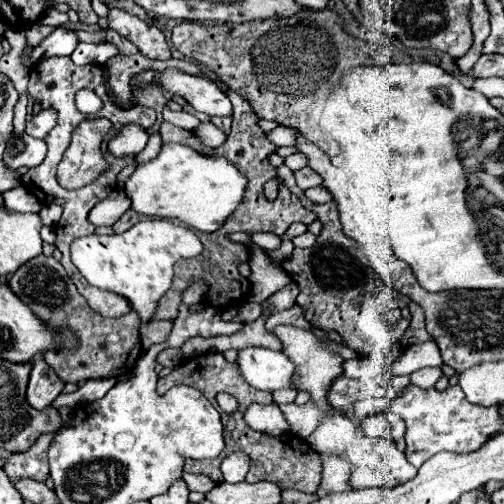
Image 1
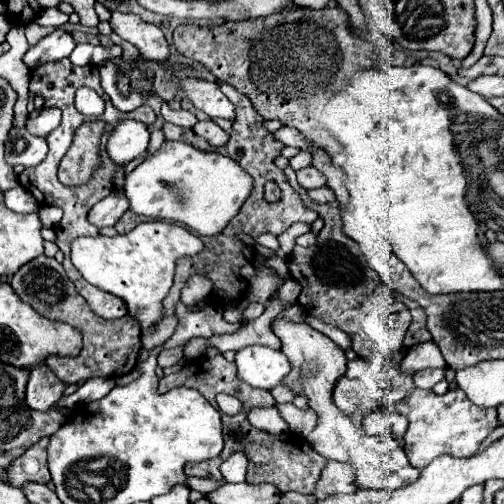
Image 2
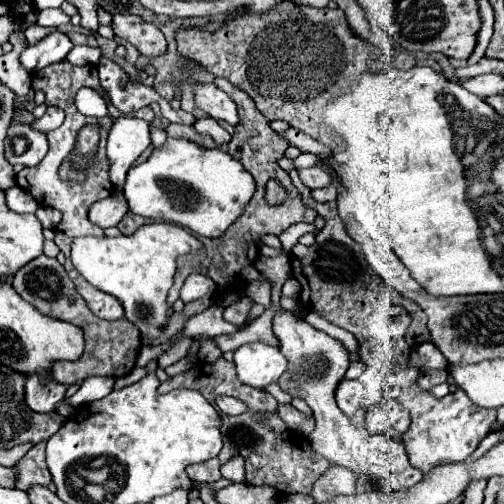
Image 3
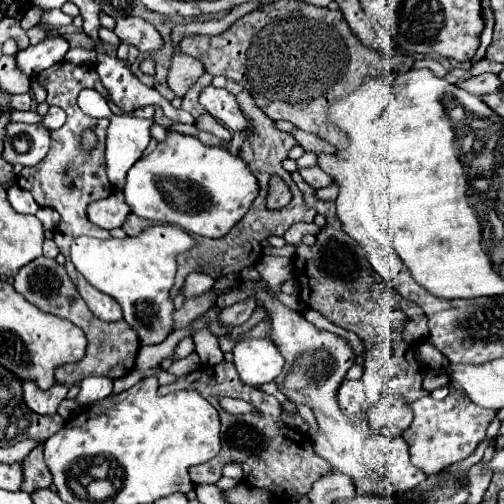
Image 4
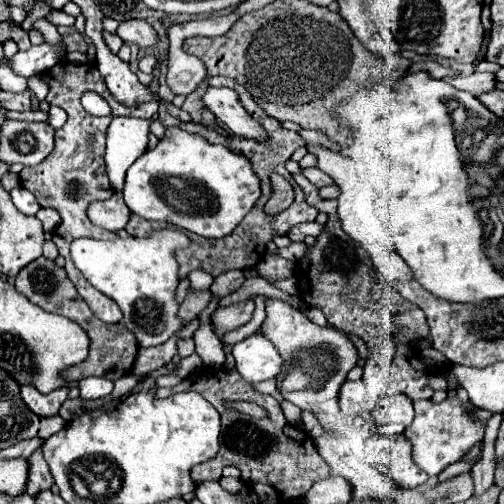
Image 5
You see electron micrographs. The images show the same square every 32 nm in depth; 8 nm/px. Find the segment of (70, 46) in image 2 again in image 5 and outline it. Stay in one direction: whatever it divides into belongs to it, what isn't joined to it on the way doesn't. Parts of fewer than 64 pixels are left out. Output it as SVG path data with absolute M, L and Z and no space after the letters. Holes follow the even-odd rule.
M44 42L40 46L32 46L26 52L16 52L12 58L6 58L6 64L12 68L14 74L30 78L52 68L60 58L62 48L64 46L50 46Z

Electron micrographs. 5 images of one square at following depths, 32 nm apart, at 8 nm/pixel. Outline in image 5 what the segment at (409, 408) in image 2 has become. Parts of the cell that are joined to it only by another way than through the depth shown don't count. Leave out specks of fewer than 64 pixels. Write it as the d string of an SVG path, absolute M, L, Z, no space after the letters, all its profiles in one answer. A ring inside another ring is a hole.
M446 398L440 404L434 404L432 400L420 400L414 402L414 410L414 422L406 428L406 438L414 446L416 464L430 476L438 476L446 466L458 462L478 440L482 440L484 422L492 416L484 410L476 410L472 416L468 416L458 398Z

